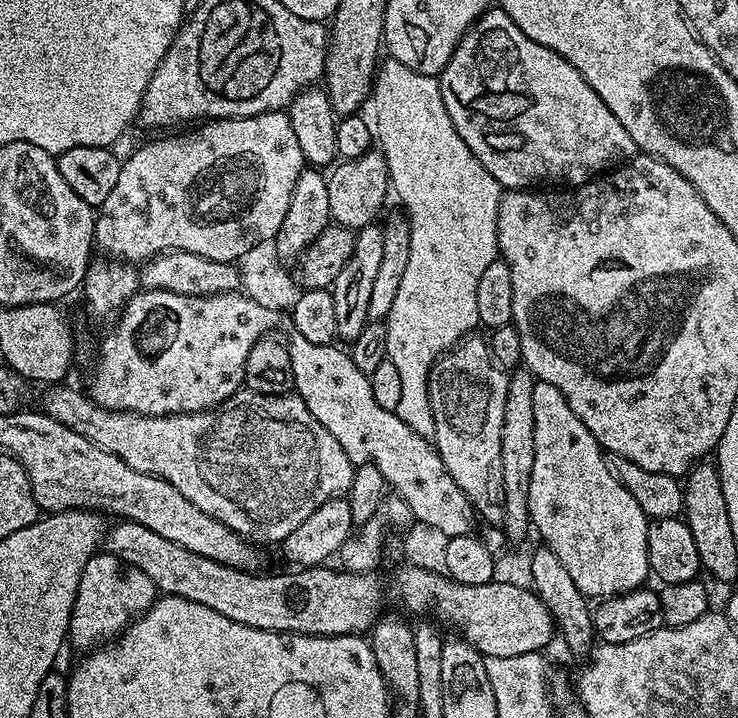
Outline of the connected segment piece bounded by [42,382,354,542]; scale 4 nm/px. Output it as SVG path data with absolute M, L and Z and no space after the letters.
M57 382L43 389L43 411L53 416L58 422L62 422L62 426L70 426L70 430L74 430L74 434L82 434L82 438L90 438L90 442L94 442L94 446L102 446L102 450L106 450L106 454L114 454L118 458L122 458L122 462L126 462L126 466L134 466L134 470L168 480L170 486L174 486L178 490L178 494L190 498L190 502L194 502L194 506L198 506L198 510L202 510L206 514L210 514L210 518L230 526L230 530L234 530L249 542L257 542L256 540L284 541L287 536L294 534L294 530L298 530L298 526L302 526L302 522L306 522L306 518L310 518L310 514L314 514L314 510L318 510L318 506L322 506L333 498L343 497L351 486L354 466L350 462L350 458L346 458L346 450L342 450L342 446L338 446L334 434L330 434L330 430L326 430L326 426L322 426L322 422L318 422L318 418L314 418L314 414L310 414L306 402L302 402L302 398L295 394L263 396L257 392L241 390L234 393L226 402L219 404L217 408L207 408L205 412L183 412L173 416L143 416L137 412L106 410L92 401L81 389L79 392L78 389L67 388L66 385L67 383Z

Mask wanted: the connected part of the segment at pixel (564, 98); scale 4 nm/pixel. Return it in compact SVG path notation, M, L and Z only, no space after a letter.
M498 6L487 12L468 29L458 42L450 62L438 77L442 102L454 122L454 130L462 134L462 142L470 146L474 158L490 170L504 190L528 190L540 186L575 186L584 184L613 166L637 155L634 138L626 134L626 126L610 114L610 106L594 94L590 82L566 58L534 42Z

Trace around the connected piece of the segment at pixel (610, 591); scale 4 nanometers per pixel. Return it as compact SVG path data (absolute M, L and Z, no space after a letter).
M541 380L534 386L534 474L530 477L528 509L535 535L537 532L544 539L541 540L543 547L558 554L583 596L621 596L624 592L633 592L645 583L644 579L649 579L648 515L638 506L638 498L618 482L600 443L582 426L582 418L570 410L570 402L562 398L562 390Z

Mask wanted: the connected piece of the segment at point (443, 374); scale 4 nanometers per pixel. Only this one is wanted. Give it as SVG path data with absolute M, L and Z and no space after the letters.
M469 335L437 358L428 375L430 406L434 410L434 443L444 468L472 503L475 515L488 524L500 526L504 522L502 418L506 415L509 373L496 363L489 341L476 335Z

